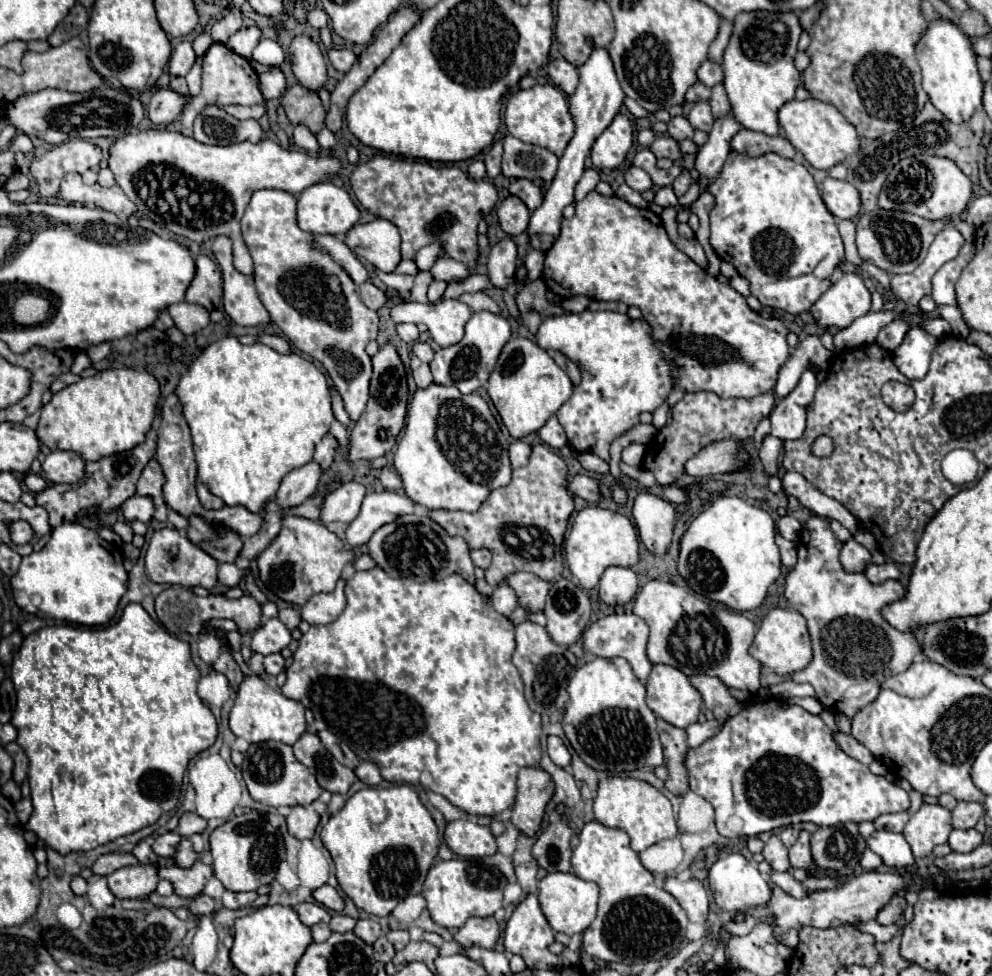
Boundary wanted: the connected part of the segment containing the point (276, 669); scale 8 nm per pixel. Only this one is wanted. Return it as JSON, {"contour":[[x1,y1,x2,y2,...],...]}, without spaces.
{"contour":[[268,654,266,658,264,658,264,668,266,668,266,672,270,674,270,676,276,676,276,674,280,674,282,670,284,670,284,656,282,654]]}

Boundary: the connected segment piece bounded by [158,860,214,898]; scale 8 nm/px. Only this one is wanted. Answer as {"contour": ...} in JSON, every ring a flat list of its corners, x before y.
{"contour":[[200,860,188,870,182,870,178,866,162,866,162,868,158,868,158,876,170,880,172,886,174,886,174,894,178,894,182,898,198,896,204,890,206,882,212,878,212,874,214,874,212,868,202,864]]}

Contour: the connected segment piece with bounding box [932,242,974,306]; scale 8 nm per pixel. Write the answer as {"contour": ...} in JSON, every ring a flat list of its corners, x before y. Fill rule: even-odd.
{"contour":[[966,242,960,250,960,254,946,262,936,274,934,274,934,280,932,280,932,298,936,304,944,306,956,306,956,294,954,294,954,286,960,278,960,272,962,268,972,260,974,256,974,244,972,242]]}

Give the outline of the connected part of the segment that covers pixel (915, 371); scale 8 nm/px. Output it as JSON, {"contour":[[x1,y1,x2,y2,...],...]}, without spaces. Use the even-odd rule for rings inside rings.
{"contour":[[910,328,908,336,892,354,894,364,908,380,922,380,930,366,930,354,938,340,924,332,922,328]]}

